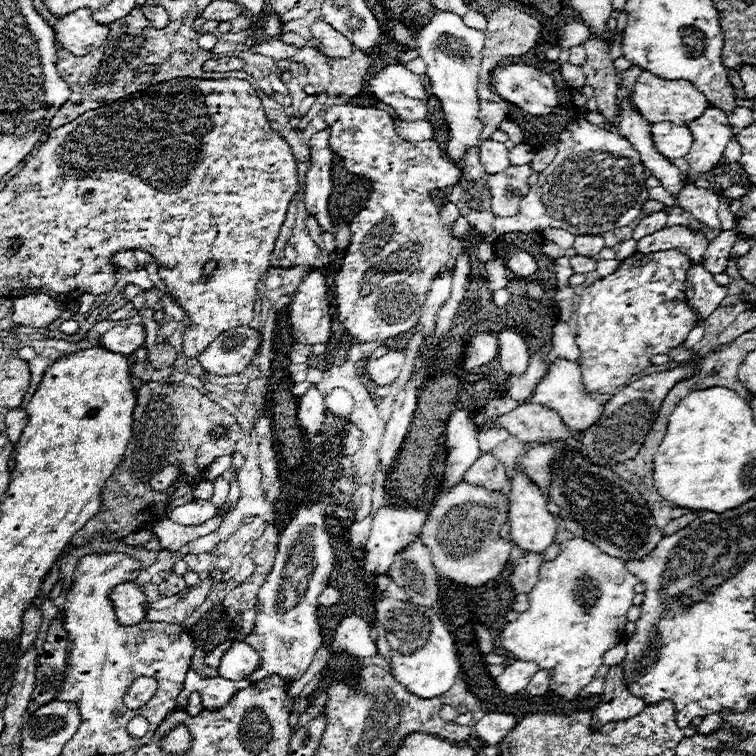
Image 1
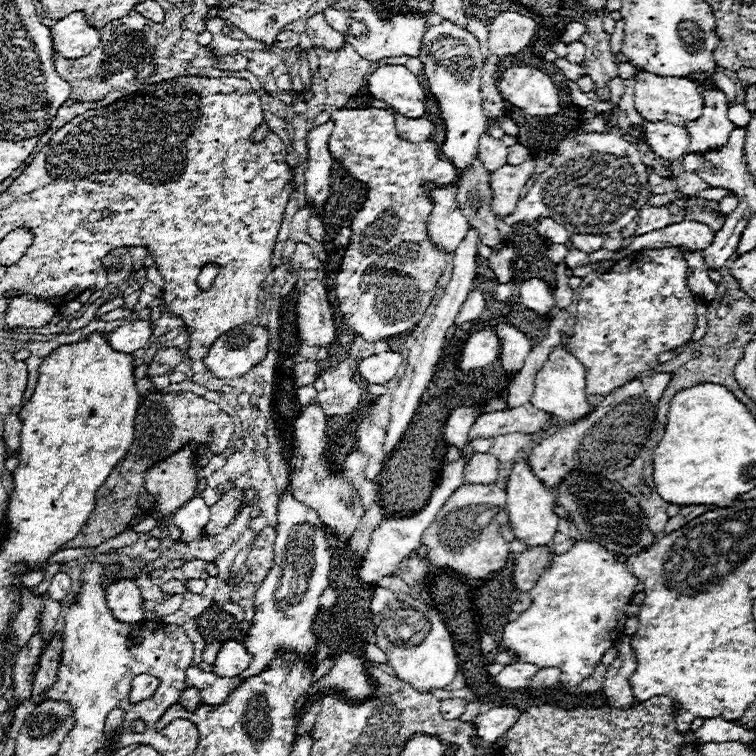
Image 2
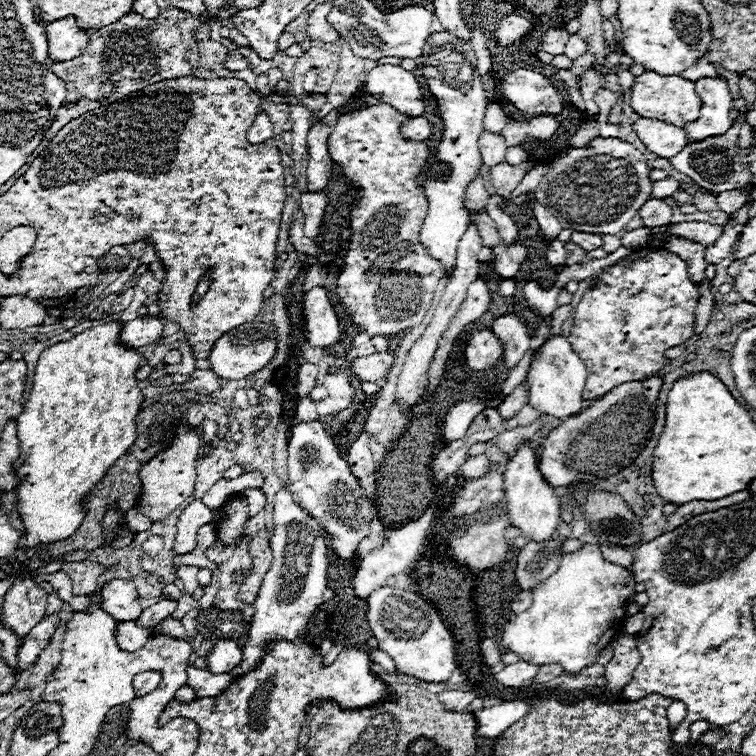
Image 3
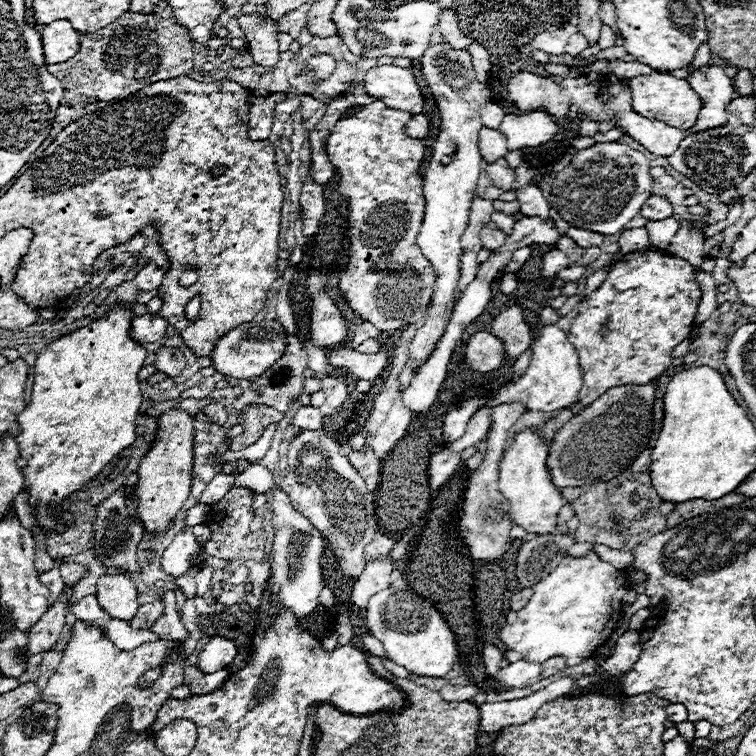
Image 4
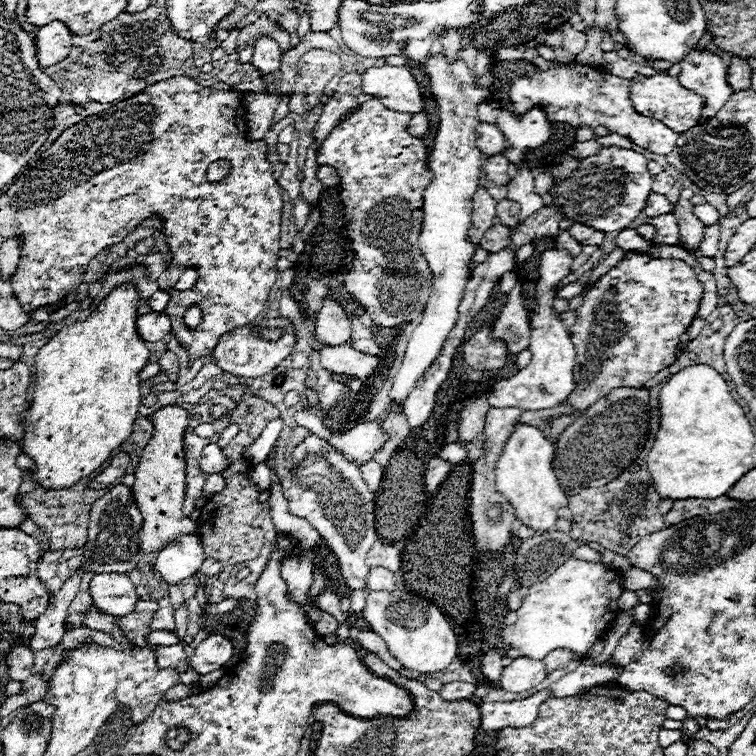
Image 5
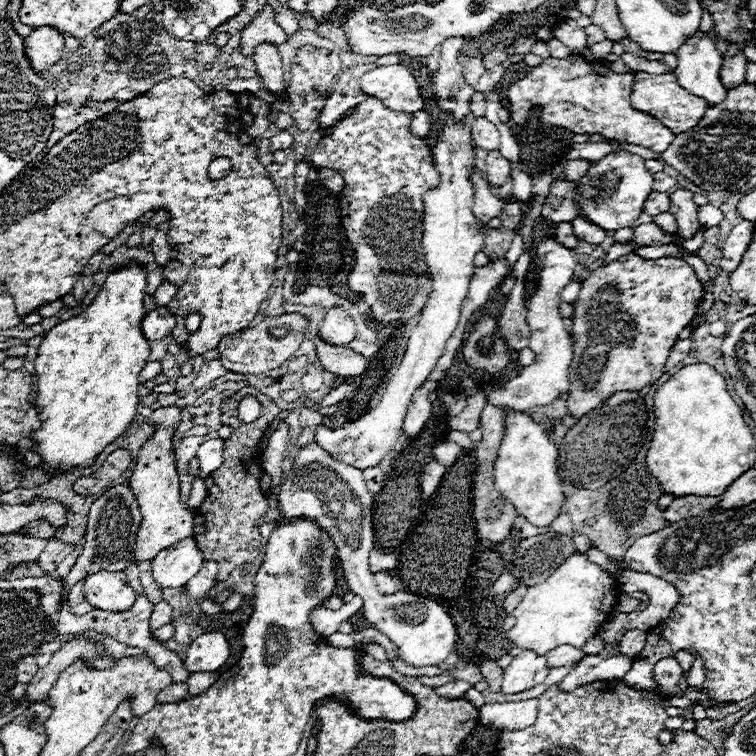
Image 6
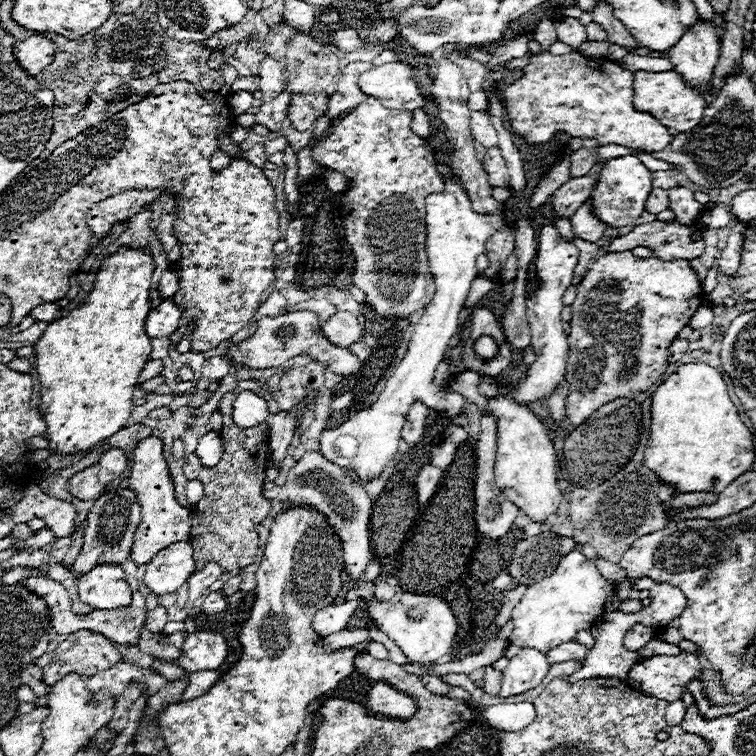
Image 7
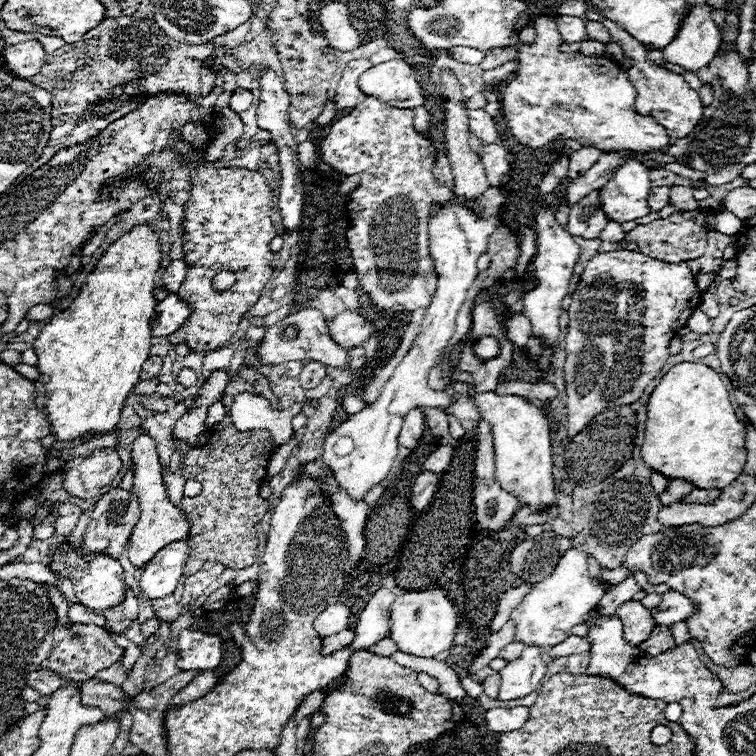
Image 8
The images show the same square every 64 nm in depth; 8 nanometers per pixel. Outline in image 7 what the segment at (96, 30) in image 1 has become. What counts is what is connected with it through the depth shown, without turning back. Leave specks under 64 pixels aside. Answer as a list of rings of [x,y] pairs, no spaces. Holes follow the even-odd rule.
[[[44,34],[30,36],[28,40],[14,44],[14,58],[22,66],[22,70],[30,76],[40,74],[40,70],[44,70],[44,66],[52,62],[52,54],[54,54],[52,42]]]

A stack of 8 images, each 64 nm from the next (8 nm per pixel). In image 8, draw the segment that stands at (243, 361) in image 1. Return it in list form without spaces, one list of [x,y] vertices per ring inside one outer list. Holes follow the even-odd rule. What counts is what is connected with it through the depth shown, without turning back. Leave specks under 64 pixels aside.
[[[304,308],[296,314],[290,314],[276,326],[268,328],[266,338],[262,340],[256,354],[264,364],[286,364],[286,362],[300,362],[300,360],[316,360],[334,368],[348,368],[350,364],[346,348],[342,348],[330,338],[328,322],[324,314],[316,308]]]

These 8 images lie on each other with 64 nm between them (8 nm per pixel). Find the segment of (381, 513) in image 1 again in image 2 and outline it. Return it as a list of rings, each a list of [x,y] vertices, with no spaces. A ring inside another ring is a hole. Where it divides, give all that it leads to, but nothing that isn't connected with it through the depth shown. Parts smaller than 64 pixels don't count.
[[[475,404],[472,406],[460,406],[448,416],[446,426],[444,426],[444,437],[448,444],[454,444],[462,448],[468,440],[468,430],[472,428],[474,420],[481,414],[481,406]],[[468,444],[468,446],[464,448],[464,458],[460,458],[456,464],[446,466],[446,468],[442,470],[440,484],[438,484],[438,488],[432,492],[430,502],[426,504],[424,510],[420,510],[420,512],[416,512],[416,514],[410,514],[410,516],[388,516],[388,518],[384,518],[384,522],[374,530],[374,534],[372,534],[372,544],[370,544],[368,552],[364,554],[364,558],[362,558],[362,566],[360,566],[360,570],[358,570],[358,582],[360,582],[360,584],[374,586],[374,584],[378,584],[384,576],[394,576],[394,574],[398,572],[400,564],[402,564],[404,560],[408,560],[408,558],[410,558],[414,552],[418,552],[420,548],[422,548],[420,556],[426,556],[426,554],[428,554],[428,550],[426,550],[424,544],[422,544],[422,534],[424,534],[424,530],[436,520],[436,514],[440,512],[440,508],[444,506],[444,502],[464,484],[462,472],[464,472],[464,464],[466,464],[466,460],[468,460],[470,456],[472,456],[472,448],[470,448],[470,444]]]

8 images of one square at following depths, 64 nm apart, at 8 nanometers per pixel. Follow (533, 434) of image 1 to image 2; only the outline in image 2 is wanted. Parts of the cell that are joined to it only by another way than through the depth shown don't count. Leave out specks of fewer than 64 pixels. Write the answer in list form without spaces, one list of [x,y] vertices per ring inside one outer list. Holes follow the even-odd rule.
[[[526,403],[510,412],[486,412],[480,414],[468,432],[468,440],[492,438],[508,432],[538,432],[552,425],[554,416]]]

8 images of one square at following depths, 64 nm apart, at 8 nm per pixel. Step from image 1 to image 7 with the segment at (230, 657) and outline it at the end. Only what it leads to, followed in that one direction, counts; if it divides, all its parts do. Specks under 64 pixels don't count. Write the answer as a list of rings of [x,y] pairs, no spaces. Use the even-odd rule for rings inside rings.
[[[214,632],[188,634],[182,644],[178,666],[186,672],[216,670],[226,658],[226,640]]]

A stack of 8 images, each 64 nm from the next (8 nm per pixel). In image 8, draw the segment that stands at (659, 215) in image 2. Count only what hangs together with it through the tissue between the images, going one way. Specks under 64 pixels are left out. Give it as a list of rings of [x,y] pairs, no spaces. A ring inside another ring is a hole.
[[[668,186],[652,188],[650,196],[648,196],[648,206],[652,206],[652,212],[660,212],[670,202],[668,196],[670,196],[670,188]]]

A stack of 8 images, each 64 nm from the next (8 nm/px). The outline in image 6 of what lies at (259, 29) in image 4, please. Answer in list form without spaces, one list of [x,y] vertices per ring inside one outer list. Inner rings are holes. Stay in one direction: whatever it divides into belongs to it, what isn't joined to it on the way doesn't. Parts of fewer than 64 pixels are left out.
[[[262,42],[260,48],[254,50],[254,62],[256,62],[256,72],[264,82],[264,88],[276,98],[272,102],[272,110],[268,114],[270,124],[276,122],[278,112],[282,108],[282,102],[288,98],[288,92],[284,88],[284,70],[282,70],[282,60],[278,56],[278,50],[270,42]]]

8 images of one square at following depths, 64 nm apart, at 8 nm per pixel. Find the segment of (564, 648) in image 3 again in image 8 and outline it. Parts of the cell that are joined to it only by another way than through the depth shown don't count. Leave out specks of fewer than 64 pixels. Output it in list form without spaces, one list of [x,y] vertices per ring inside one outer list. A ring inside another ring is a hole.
[[[570,548],[560,556],[554,574],[542,582],[536,582],[532,592],[512,610],[512,620],[518,624],[514,638],[524,640],[530,646],[556,646],[570,636],[572,626],[584,624],[586,614],[598,606],[602,596],[604,590],[588,576],[586,554]]]

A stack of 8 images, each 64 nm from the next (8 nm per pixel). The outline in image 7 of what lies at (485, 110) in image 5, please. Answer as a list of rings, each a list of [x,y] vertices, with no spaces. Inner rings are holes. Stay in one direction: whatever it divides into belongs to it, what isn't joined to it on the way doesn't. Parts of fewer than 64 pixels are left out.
[[[484,90],[470,94],[470,98],[468,98],[468,108],[470,110],[486,110],[486,106],[488,106],[488,100],[486,100]]]

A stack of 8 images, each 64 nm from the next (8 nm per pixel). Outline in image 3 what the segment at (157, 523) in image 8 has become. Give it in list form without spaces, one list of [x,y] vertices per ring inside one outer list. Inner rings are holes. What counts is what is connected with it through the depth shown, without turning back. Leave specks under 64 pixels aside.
[[[180,422],[176,426],[174,440],[170,442],[168,448],[158,452],[152,460],[148,460],[140,468],[140,480],[142,480],[142,490],[140,490],[140,500],[138,500],[138,510],[148,516],[150,522],[162,522],[172,510],[176,510],[184,500],[192,496],[194,482],[196,482],[196,454],[200,448],[200,438],[192,426],[186,422]]]

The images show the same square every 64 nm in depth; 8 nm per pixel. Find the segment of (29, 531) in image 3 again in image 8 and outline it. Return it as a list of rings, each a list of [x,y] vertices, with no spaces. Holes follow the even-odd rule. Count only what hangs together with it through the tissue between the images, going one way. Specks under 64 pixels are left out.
[[[134,226],[108,246],[72,304],[52,316],[38,334],[34,352],[46,388],[44,412],[58,440],[72,440],[88,430],[116,430],[124,400],[150,356],[150,322],[158,304],[152,292],[160,260],[162,250],[152,226]]]

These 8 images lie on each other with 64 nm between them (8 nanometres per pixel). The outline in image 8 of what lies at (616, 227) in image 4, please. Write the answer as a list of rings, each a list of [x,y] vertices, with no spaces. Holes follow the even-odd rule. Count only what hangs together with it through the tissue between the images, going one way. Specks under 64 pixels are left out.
[[[636,160],[624,162],[614,178],[600,188],[600,204],[610,220],[628,222],[650,214],[648,168]]]

